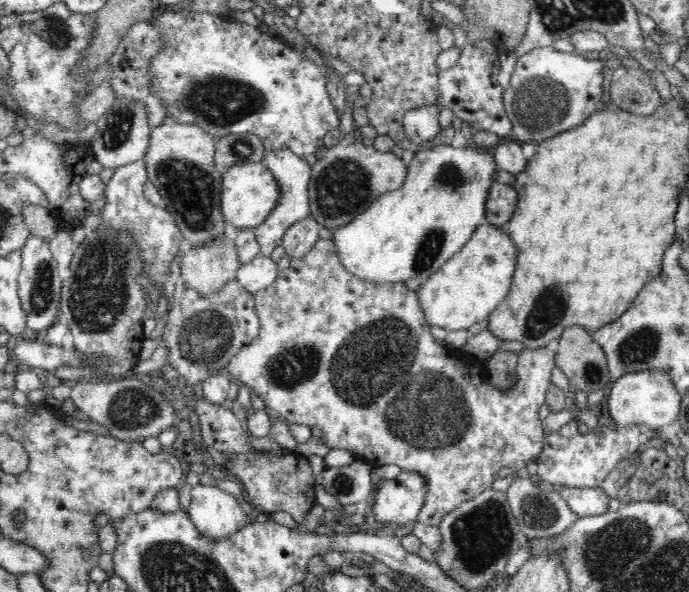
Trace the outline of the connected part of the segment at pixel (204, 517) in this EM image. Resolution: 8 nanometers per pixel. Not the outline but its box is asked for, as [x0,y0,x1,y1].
[188,485,249,540]

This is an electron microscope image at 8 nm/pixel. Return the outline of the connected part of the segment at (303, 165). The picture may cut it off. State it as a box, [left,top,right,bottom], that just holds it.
[254,147,312,256]

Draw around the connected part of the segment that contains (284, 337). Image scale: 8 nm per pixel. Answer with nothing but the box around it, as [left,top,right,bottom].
[223,238,558,526]

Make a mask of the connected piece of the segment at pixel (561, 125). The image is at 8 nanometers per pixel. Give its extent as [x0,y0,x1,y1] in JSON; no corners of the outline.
[503,47,604,143]

